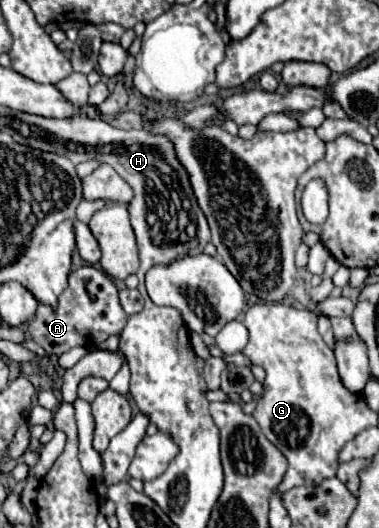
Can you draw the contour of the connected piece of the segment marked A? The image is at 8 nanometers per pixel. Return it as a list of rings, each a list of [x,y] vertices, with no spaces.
[[[83,266],[69,276],[69,286],[59,296],[57,308],[47,308],[45,304],[39,304],[35,318],[27,324],[27,334],[41,344],[47,354],[63,354],[75,346],[85,348],[97,348],[101,342],[105,342],[113,334],[121,334],[127,324],[127,314],[123,312],[119,304],[119,292],[109,280],[109,276],[93,266]]]

